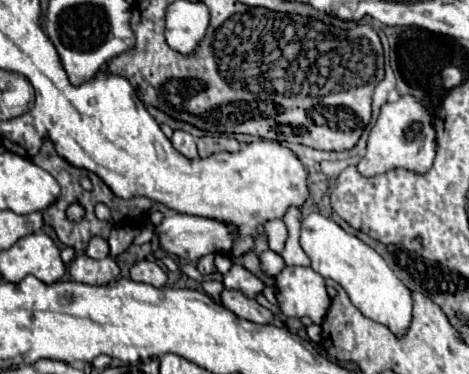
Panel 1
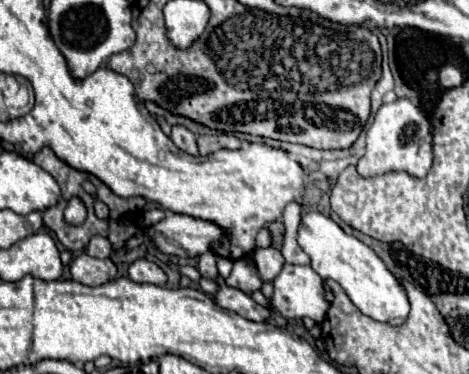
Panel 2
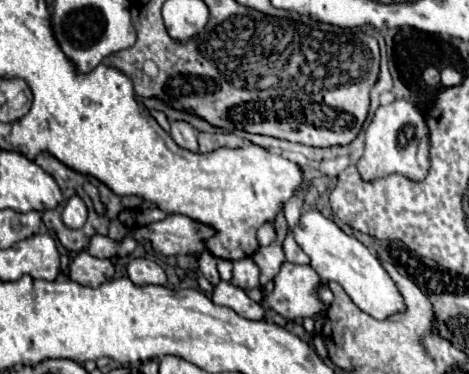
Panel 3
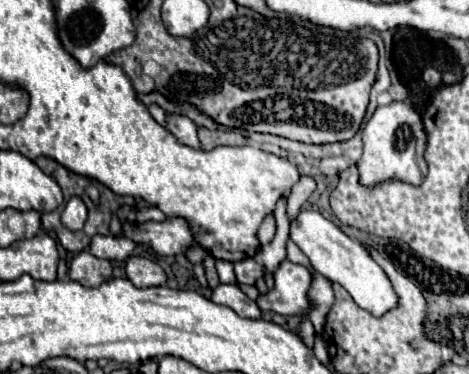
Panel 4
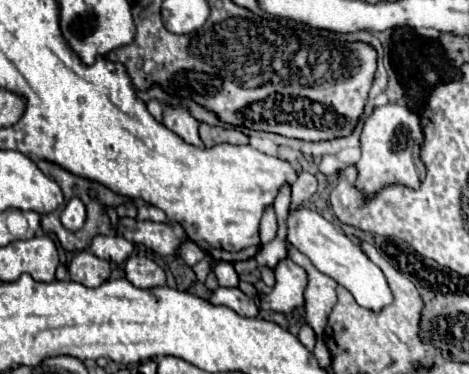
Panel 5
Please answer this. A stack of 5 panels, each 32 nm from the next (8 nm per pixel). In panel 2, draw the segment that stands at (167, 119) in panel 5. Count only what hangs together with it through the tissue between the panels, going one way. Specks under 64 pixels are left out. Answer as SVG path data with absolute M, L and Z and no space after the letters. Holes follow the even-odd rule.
M172 126L172 142L176 144L176 148L180 148L182 152L188 152L190 156L196 156L198 154L198 148L196 148L196 138L190 130L186 130L184 126Z

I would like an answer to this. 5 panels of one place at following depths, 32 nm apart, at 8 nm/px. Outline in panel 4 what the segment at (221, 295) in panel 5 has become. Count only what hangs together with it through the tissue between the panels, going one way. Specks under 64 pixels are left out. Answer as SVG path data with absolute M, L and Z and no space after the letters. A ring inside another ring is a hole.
M220 284L220 286L216 286L214 294L212 294L212 302L228 306L238 316L244 316L244 318L260 318L262 316L262 310L258 308L258 304L254 300L250 300L240 290L240 286L236 286L236 284Z

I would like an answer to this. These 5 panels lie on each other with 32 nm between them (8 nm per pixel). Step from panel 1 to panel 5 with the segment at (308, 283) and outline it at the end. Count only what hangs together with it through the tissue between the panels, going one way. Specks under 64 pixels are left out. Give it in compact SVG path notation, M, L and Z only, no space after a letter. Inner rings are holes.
M284 258L274 268L276 284L270 294L258 298L262 310L272 310L280 314L290 314L296 308L304 308L304 284L308 284L308 274L304 268Z

